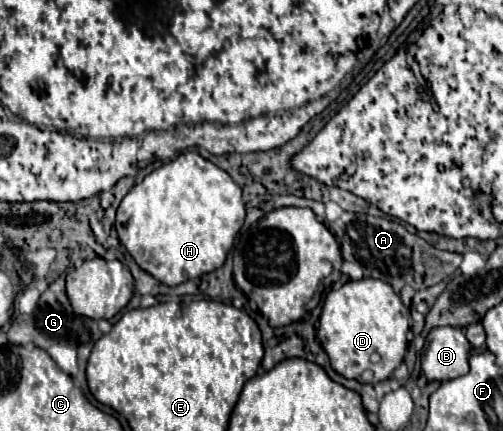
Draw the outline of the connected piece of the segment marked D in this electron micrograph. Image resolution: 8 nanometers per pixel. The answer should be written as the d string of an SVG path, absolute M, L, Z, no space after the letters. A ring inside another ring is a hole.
M374 278L350 280L340 290L332 290L322 308L318 340L326 350L332 368L363 384L388 380L404 360L410 330L410 310L390 284Z

